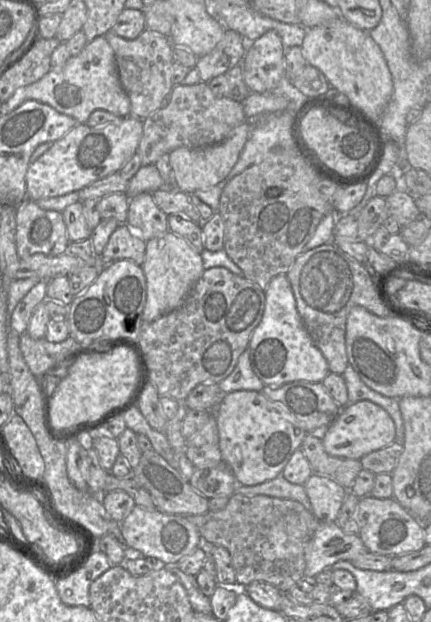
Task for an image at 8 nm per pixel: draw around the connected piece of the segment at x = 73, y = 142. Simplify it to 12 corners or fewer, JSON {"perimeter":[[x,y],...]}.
{"perimeter":[[143,119],[76,124],[34,151],[26,198],[63,196],[120,171]]}

